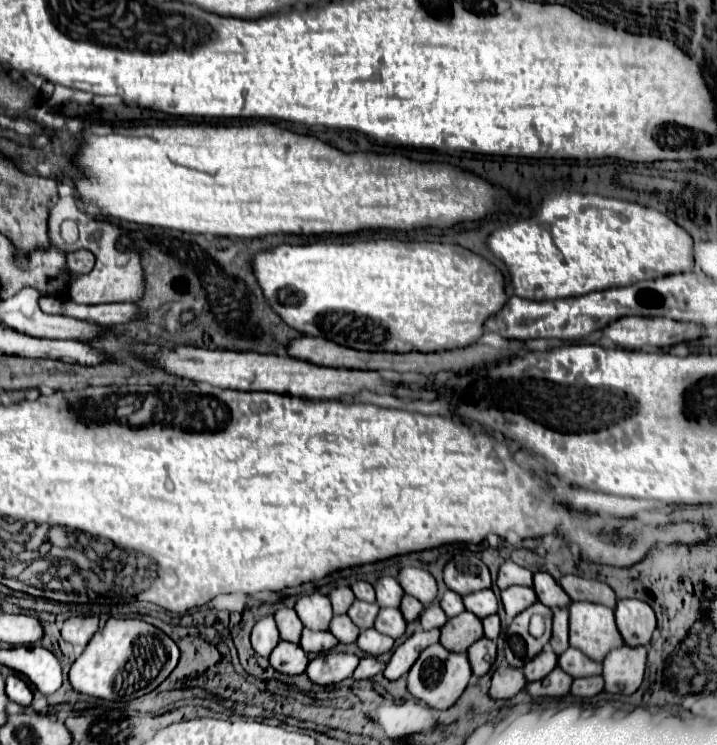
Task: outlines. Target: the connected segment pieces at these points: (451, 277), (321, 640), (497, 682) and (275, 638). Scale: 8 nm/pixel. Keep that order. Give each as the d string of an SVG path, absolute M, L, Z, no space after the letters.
M372 239L356 243L316 241L310 245L278 245L254 255L254 277L266 303L292 329L330 339L362 351L442 351L468 347L482 335L482 323L506 303L500 271L482 257L450 243Z
M304 629L302 637L300 637L300 647L306 653L324 653L324 651L330 651L336 643L338 643L338 639L330 631Z
M502 665L492 675L490 697L494 697L494 699L510 699L520 689L524 689L524 685L526 685L526 677L522 675L522 671L514 669L510 665Z
M272 615L262 617L254 625L254 631L252 631L252 647L254 647L254 651L258 655L262 655L262 657L268 657L272 653L272 649L278 645L278 641L280 641L280 635L278 635L274 617Z

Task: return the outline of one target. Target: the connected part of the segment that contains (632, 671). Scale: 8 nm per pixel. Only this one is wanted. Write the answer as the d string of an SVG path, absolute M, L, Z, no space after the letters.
M616 647L606 655L604 663L604 681L608 693L624 693L632 695L642 679L644 679L644 665L646 665L646 647Z

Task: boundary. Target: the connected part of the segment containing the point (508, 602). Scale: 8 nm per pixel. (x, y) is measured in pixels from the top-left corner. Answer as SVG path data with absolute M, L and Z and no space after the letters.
M512 585L500 593L502 605L508 613L508 617L516 617L522 609L530 607L536 601L536 593L532 587L522 587L522 585Z

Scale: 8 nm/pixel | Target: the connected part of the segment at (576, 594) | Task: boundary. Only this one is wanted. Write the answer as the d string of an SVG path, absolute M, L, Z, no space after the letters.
M564 575L560 579L562 589L568 593L572 601L590 601L590 603L602 603L610 609L616 607L616 595L614 591L596 579L584 579L578 575Z

